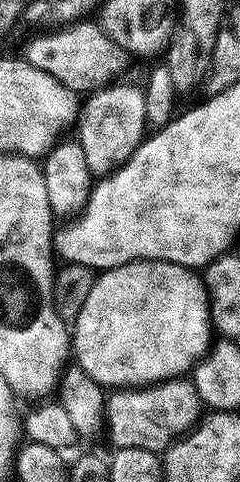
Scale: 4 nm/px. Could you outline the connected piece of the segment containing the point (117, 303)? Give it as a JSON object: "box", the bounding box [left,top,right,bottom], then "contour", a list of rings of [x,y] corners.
{"box":[71,262,210,388],"contour":[[[128,262],[94,277],[83,308],[71,322],[71,354],[103,388],[151,386],[192,371],[210,349],[209,334],[209,300],[196,269],[170,262]]]}

